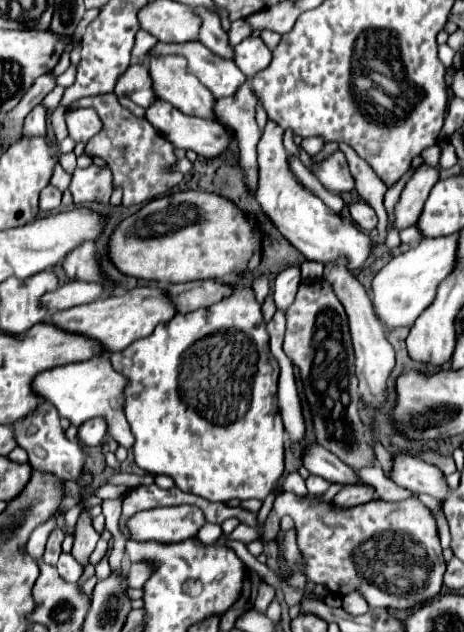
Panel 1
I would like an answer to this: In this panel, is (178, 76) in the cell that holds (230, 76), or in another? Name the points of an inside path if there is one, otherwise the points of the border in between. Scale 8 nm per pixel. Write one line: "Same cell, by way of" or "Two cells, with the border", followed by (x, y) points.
Two cells, with the border (149, 60), (155, 56), (185, 57), (187, 72), (197, 77), (199, 82), (216, 96), (216, 99)

